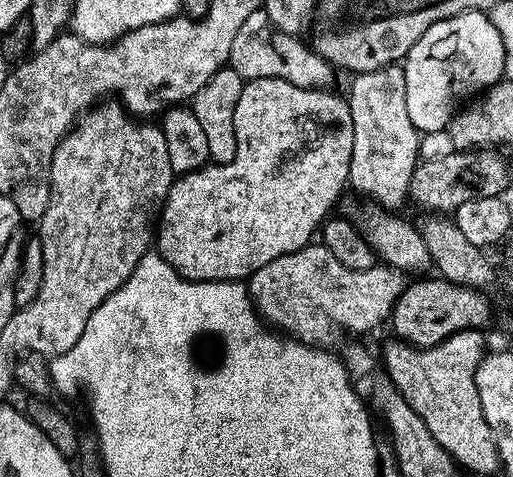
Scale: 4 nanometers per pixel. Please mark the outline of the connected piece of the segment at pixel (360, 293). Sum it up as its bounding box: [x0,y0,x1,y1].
[247,241,406,347]

